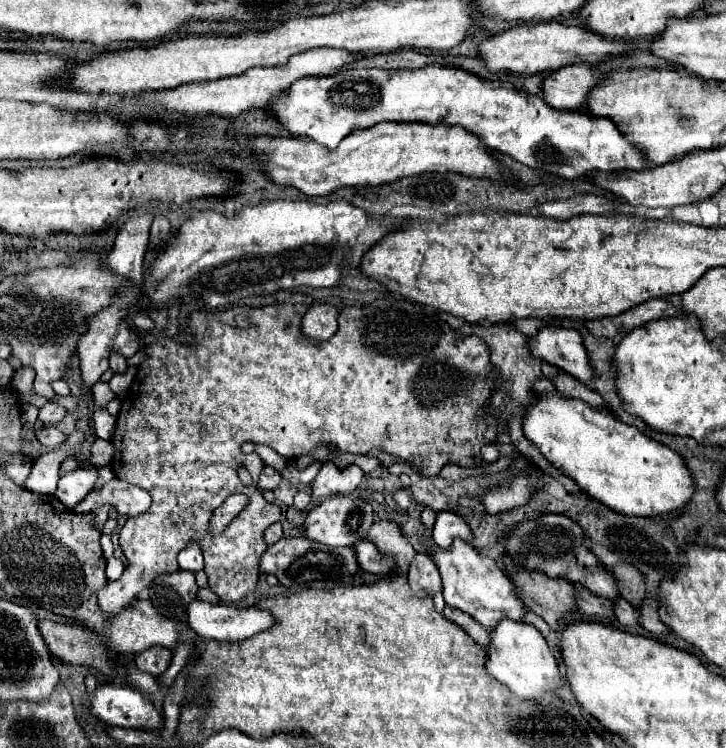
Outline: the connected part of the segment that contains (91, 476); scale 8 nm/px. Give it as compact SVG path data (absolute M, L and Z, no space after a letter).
M75 469L59 475L59 485L57 485L57 499L67 507L73 509L79 501L85 499L87 493L93 491L97 481L97 471L95 469Z

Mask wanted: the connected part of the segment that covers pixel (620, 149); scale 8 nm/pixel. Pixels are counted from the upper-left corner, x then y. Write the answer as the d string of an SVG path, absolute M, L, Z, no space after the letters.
M431 63L413 71L383 71L383 69L343 69L331 77L305 77L291 85L289 95L285 95L277 105L269 109L287 131L293 135L309 137L329 149L335 149L341 139L357 129L369 129L377 123L429 123L429 125L459 125L465 131L479 137L489 149L497 149L515 161L557 175L567 181L581 177L591 177L595 171L615 173L615 171L643 171L653 169L655 163L645 157L627 137L617 129L617 125L607 117L593 117L583 111L561 111L547 105L541 97L517 91L507 81L487 81L469 71L457 67L445 67L441 63Z

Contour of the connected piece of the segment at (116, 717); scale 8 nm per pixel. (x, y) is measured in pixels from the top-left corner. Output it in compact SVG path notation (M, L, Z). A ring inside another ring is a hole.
M101 685L95 691L89 695L89 707L103 723L123 729L163 729L163 715L137 689L127 685Z

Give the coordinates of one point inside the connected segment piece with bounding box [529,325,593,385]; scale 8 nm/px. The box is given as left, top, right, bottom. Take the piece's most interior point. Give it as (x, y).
(562, 347)

